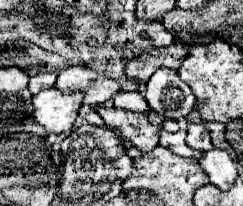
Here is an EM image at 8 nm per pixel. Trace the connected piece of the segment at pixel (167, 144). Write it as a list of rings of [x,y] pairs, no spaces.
[[[163,131],[159,133],[159,145],[173,151],[175,155],[183,155],[183,157],[195,157],[199,159],[201,153],[195,153],[195,149],[191,149],[187,143],[185,143],[185,137],[187,133],[185,131],[177,131],[177,133],[169,133],[169,131]]]

